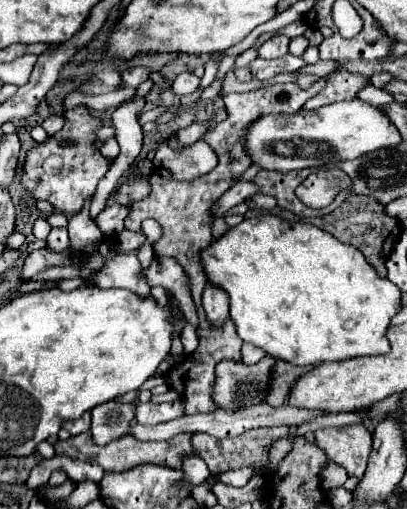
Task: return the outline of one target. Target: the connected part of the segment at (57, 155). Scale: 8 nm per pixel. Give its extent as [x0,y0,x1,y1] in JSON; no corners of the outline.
[20,109,110,215]

